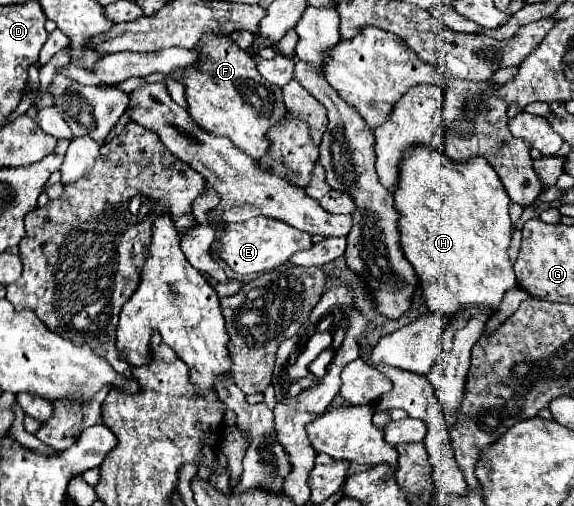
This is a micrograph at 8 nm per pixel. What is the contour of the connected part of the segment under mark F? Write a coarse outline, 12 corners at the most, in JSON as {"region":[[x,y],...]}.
{"region":[[228,37],[186,69],[188,113],[254,161],[286,119],[282,87]]}

